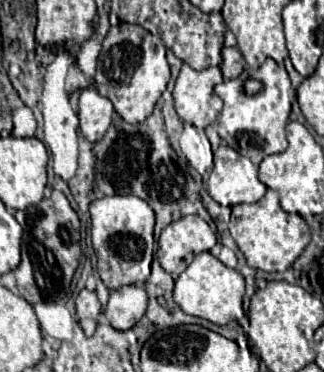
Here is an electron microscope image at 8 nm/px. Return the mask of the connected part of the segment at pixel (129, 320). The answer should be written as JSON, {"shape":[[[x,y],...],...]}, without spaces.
{"shape":[[[120,286],[110,292],[106,318],[116,330],[132,328],[146,312],[148,296],[142,286]]]}

